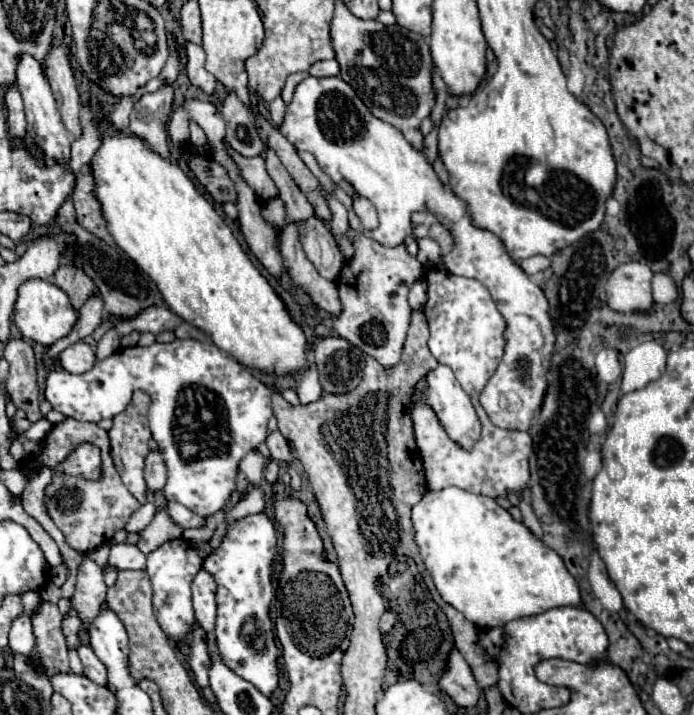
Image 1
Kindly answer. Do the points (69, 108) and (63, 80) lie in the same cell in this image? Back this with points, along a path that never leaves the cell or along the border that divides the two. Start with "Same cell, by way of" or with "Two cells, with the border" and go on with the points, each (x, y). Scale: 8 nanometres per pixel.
Same cell, by way of (66, 94)

